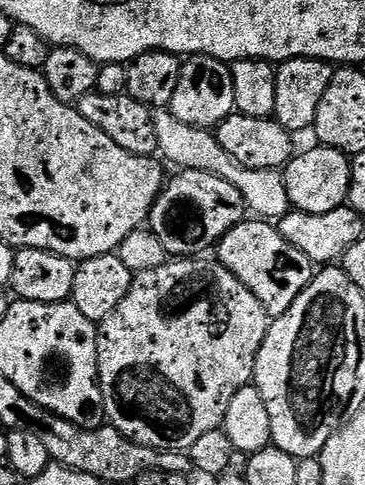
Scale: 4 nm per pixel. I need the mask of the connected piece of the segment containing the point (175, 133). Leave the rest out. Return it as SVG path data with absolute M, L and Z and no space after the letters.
M169 111L155 112L154 122L158 153L166 156L172 164L178 165L174 167L179 170L208 171L220 179L228 179L228 183L232 183L232 187L236 187L236 191L244 195L247 210L259 218L277 219L291 212L288 191L284 191L284 179L279 170L252 171L240 167L230 158L228 151L220 147L217 136L211 130L188 127L188 123L180 123L180 119L176 119L176 115L172 115Z

